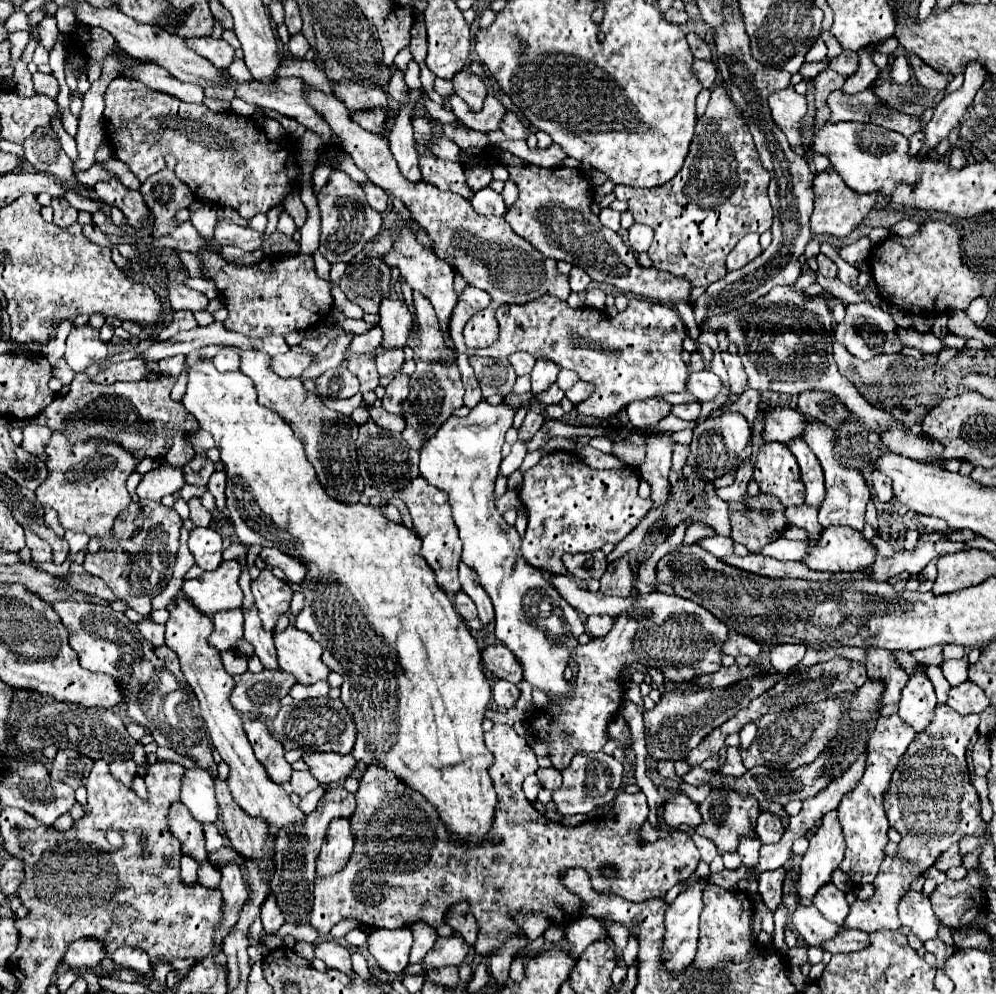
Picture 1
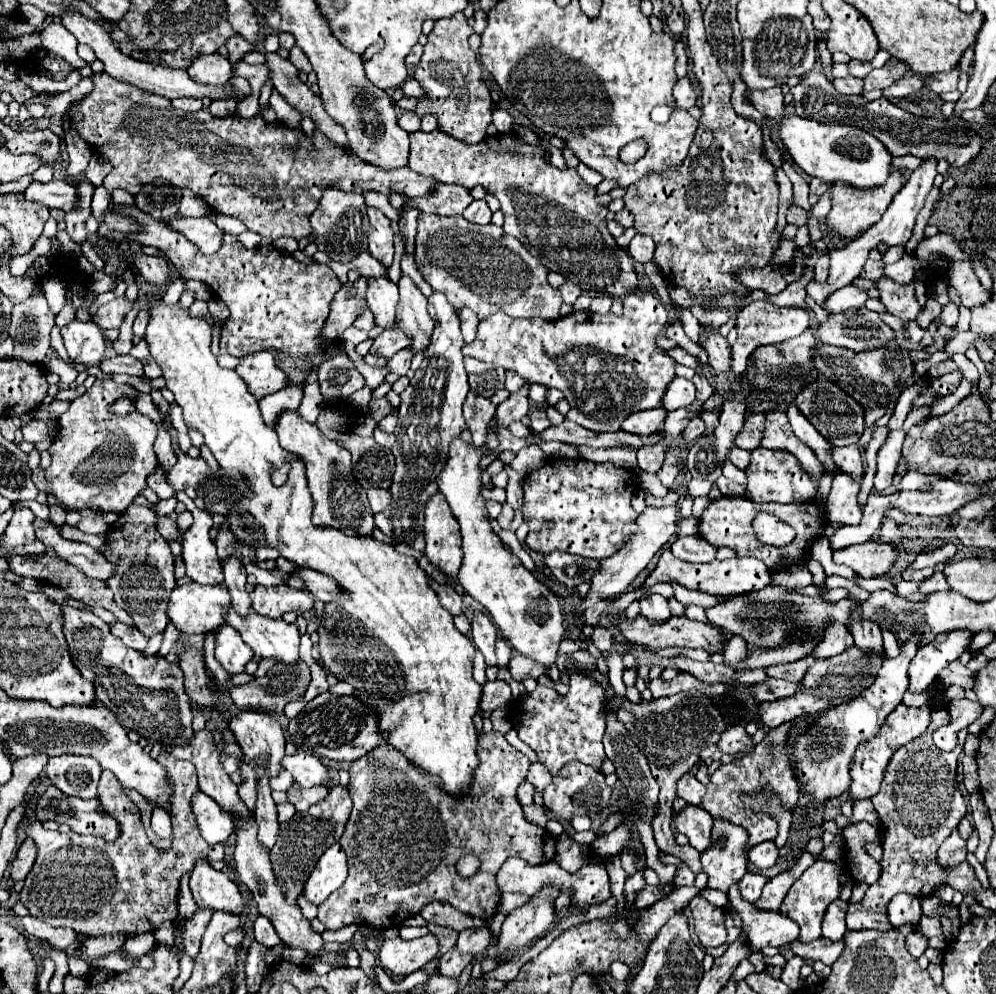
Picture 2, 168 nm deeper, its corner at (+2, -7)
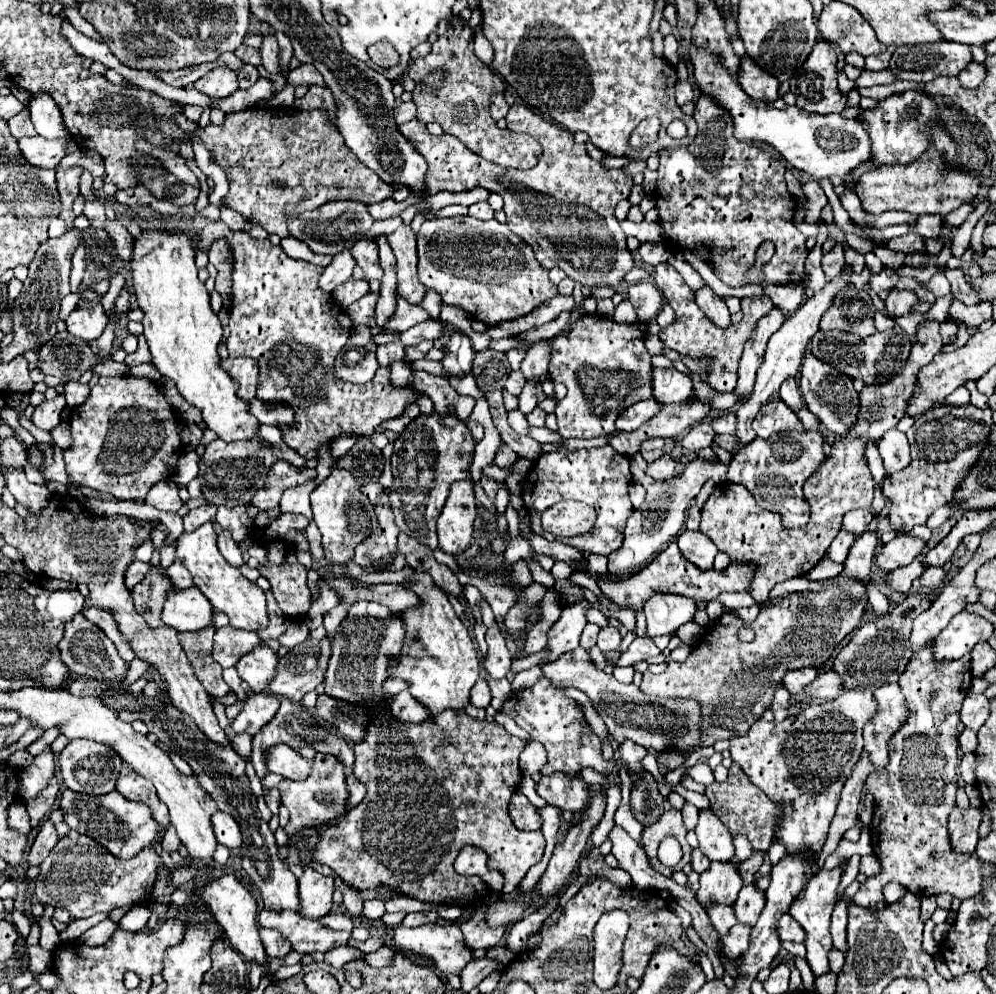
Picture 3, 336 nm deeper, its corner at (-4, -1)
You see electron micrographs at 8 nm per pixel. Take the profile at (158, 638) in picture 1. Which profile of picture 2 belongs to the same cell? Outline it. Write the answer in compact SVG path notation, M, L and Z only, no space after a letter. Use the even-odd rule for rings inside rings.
M118 621L112 623L112 625L110 625L110 631L112 631L112 635L116 635L118 639L122 639L124 645L132 647L134 651L142 651L142 649L148 645L148 637L144 637L138 629L128 627L128 625L124 625L124 623L118 623Z

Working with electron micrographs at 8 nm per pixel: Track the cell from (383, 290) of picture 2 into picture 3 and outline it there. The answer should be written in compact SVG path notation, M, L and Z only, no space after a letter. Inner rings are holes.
M362 239L356 241L352 255L356 259L356 263L362 267L364 271L364 279L366 281L374 281L374 279L382 279L384 271L380 267L380 259L378 259L378 245L372 239Z

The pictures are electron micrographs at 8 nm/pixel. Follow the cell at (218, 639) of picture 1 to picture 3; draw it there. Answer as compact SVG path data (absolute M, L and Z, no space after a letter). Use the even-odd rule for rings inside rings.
M256 645L250 653L242 655L236 663L238 675L250 685L254 693L266 691L266 681L274 677L274 669L278 665L276 653L264 645Z

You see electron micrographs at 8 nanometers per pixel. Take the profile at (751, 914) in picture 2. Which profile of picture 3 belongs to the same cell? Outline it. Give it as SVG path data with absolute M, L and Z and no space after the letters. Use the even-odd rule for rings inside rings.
M734 925L728 933L728 937L722 937L722 953L726 953L726 957L740 957L742 953L748 951L750 947L750 935L752 935L752 925Z

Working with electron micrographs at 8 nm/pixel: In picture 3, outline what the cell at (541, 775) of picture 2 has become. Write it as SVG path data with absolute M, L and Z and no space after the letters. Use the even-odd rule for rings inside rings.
M528 741L526 749L522 751L520 765L522 765L524 775L540 773L542 767L546 765L546 749L544 749L544 745L538 743L538 741Z

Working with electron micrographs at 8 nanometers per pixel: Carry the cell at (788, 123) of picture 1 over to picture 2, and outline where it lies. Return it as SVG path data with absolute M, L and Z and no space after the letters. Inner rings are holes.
M780 87L768 89L768 91L748 91L748 101L768 119L780 119L786 111L784 107L784 95Z

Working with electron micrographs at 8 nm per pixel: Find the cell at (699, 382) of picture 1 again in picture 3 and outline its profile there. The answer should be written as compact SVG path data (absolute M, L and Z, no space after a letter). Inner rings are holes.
M654 367L654 399L662 405L682 403L694 391L692 377L678 369L658 369Z

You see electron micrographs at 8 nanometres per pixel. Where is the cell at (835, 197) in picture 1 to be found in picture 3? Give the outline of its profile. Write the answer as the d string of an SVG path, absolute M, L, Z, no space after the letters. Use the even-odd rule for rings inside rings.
M928 149L926 153L920 155L920 159L914 159L908 165L880 165L874 171L864 173L854 191L862 203L862 209L872 213L872 215L880 215L884 211L908 211L908 213L916 213L916 215L948 215L950 211L954 211L956 207L960 207L960 203L964 201L972 201L976 197L980 189L980 181L972 175L962 175L960 171L950 171L944 165L944 155L942 153L934 153L934 149Z

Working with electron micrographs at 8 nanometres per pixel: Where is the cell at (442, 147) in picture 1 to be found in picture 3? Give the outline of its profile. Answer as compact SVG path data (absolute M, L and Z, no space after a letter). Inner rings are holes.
M514 103L506 115L510 131L522 131L532 135L542 145L542 157L532 169L512 169L498 163L490 163L470 151L458 137L442 133L432 135L426 125L418 119L400 125L402 133L428 161L428 171L424 177L426 191L430 195L440 191L460 193L474 187L484 187L502 195L504 213L512 233L522 237L532 245L538 261L550 269L560 267L576 283L596 289L596 287L616 287L624 281L626 273L634 267L632 253L626 249L626 235L622 233L618 219L614 217L614 207L620 199L626 199L632 189L632 177L624 175L620 169L604 169L598 161L590 159L584 145L578 145L570 131L558 127L532 113L524 103ZM522 193L526 201L526 213L522 211ZM528 193L538 193L538 205ZM560 203L588 207L588 213L556 213ZM554 205L554 213L550 213ZM534 209L542 213L532 213ZM530 211L530 213L528 213Z

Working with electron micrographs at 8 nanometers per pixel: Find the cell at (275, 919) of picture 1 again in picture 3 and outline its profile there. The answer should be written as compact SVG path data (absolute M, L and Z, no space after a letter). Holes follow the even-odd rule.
M260 929L260 939L268 957L284 957L290 951L290 943L276 929Z

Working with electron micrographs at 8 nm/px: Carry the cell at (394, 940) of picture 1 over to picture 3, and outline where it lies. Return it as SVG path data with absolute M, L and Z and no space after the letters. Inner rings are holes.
M426 923L414 929L396 927L394 945L406 953L430 959L440 971L458 975L470 961L472 953L462 945L462 933L458 925L434 925Z

